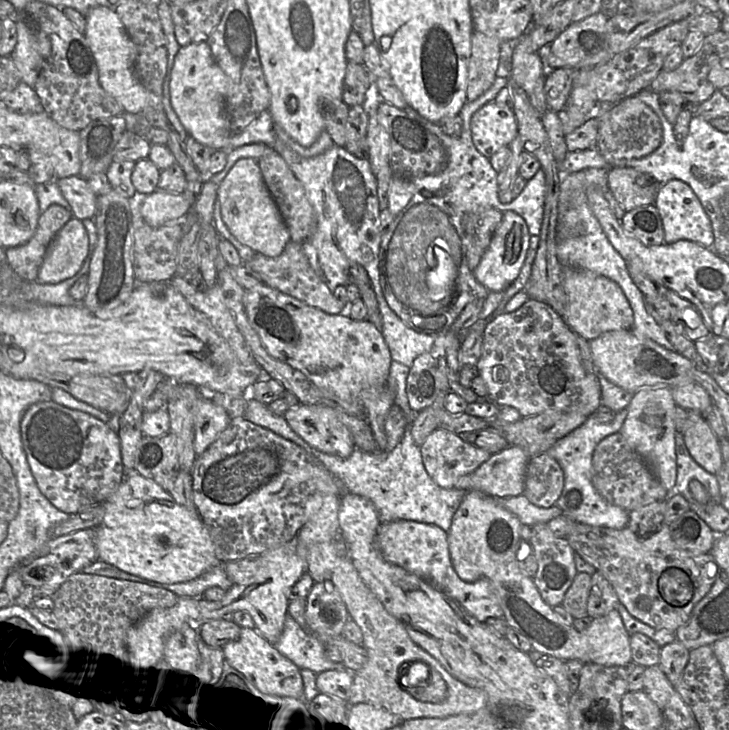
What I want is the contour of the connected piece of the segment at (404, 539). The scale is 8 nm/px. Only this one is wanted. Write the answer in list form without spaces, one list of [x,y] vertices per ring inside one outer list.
[[[408,520],[382,522],[376,535],[376,545],[383,558],[418,576],[434,589],[459,603],[478,622],[488,618],[502,618],[503,610],[492,583],[480,578],[473,583],[465,583],[455,572],[449,553],[447,532],[434,524]]]

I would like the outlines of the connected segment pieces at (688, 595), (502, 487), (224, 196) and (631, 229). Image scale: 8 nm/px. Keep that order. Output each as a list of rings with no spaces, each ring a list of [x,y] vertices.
[[[668,568],[661,574],[658,590],[663,600],[673,607],[686,605],[693,596],[689,576],[678,568]]]
[[[509,445],[492,454],[473,472],[460,477],[455,488],[478,490],[492,497],[518,496],[524,492],[529,459],[521,447]]]
[[[237,160],[218,184],[217,198],[222,221],[240,243],[268,257],[276,257],[283,252],[290,240],[289,230],[265,184],[257,160]]]
[[[646,205],[625,212],[621,219],[624,232],[644,246],[664,243],[661,217],[654,205]]]

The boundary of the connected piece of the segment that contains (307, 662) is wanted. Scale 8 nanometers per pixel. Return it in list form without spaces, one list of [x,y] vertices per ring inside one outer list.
[[[285,618],[279,640],[273,645],[284,657],[299,670],[310,670],[318,674],[333,669],[344,668],[341,663],[326,659],[326,646],[315,635],[303,630],[292,618]]]

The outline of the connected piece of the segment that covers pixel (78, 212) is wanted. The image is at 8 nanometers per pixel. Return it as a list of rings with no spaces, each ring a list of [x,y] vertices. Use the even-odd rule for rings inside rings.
[[[69,176],[55,179],[63,197],[71,206],[72,216],[79,219],[93,219],[97,208],[97,197],[86,179]]]

